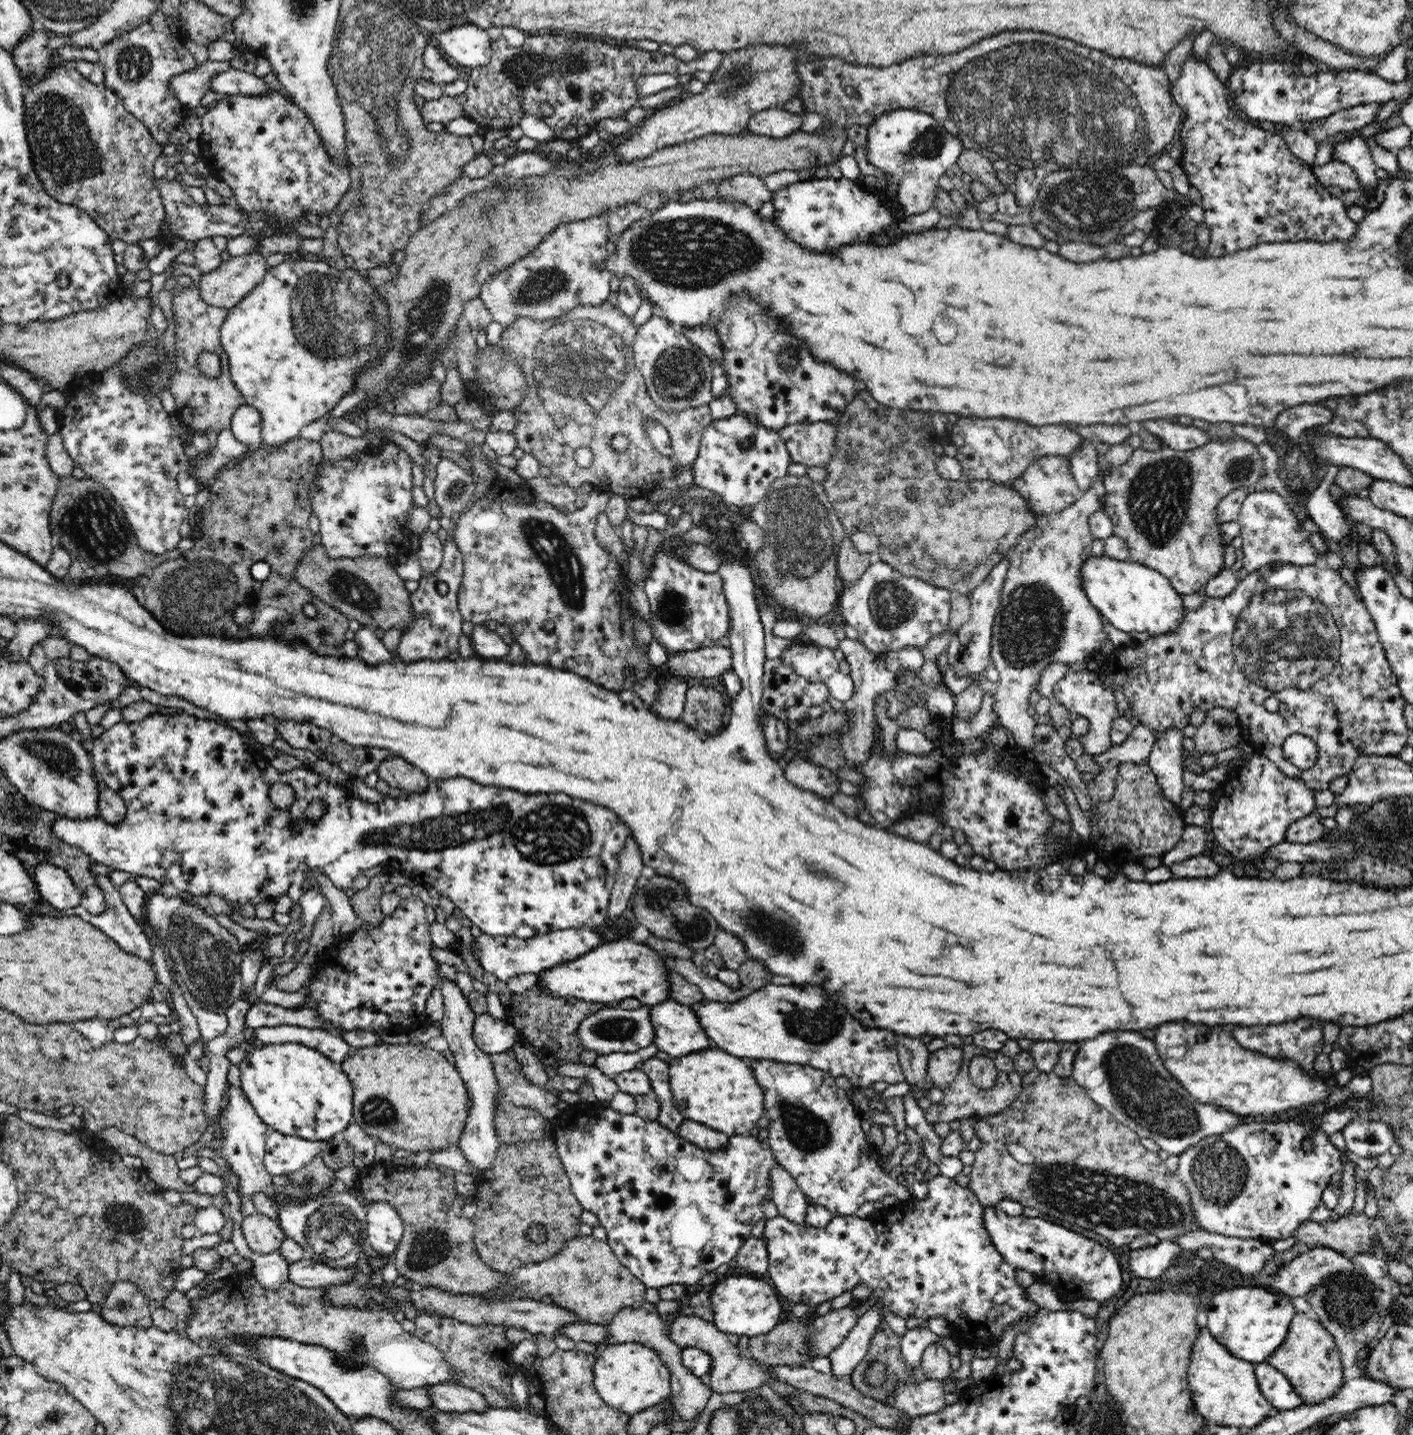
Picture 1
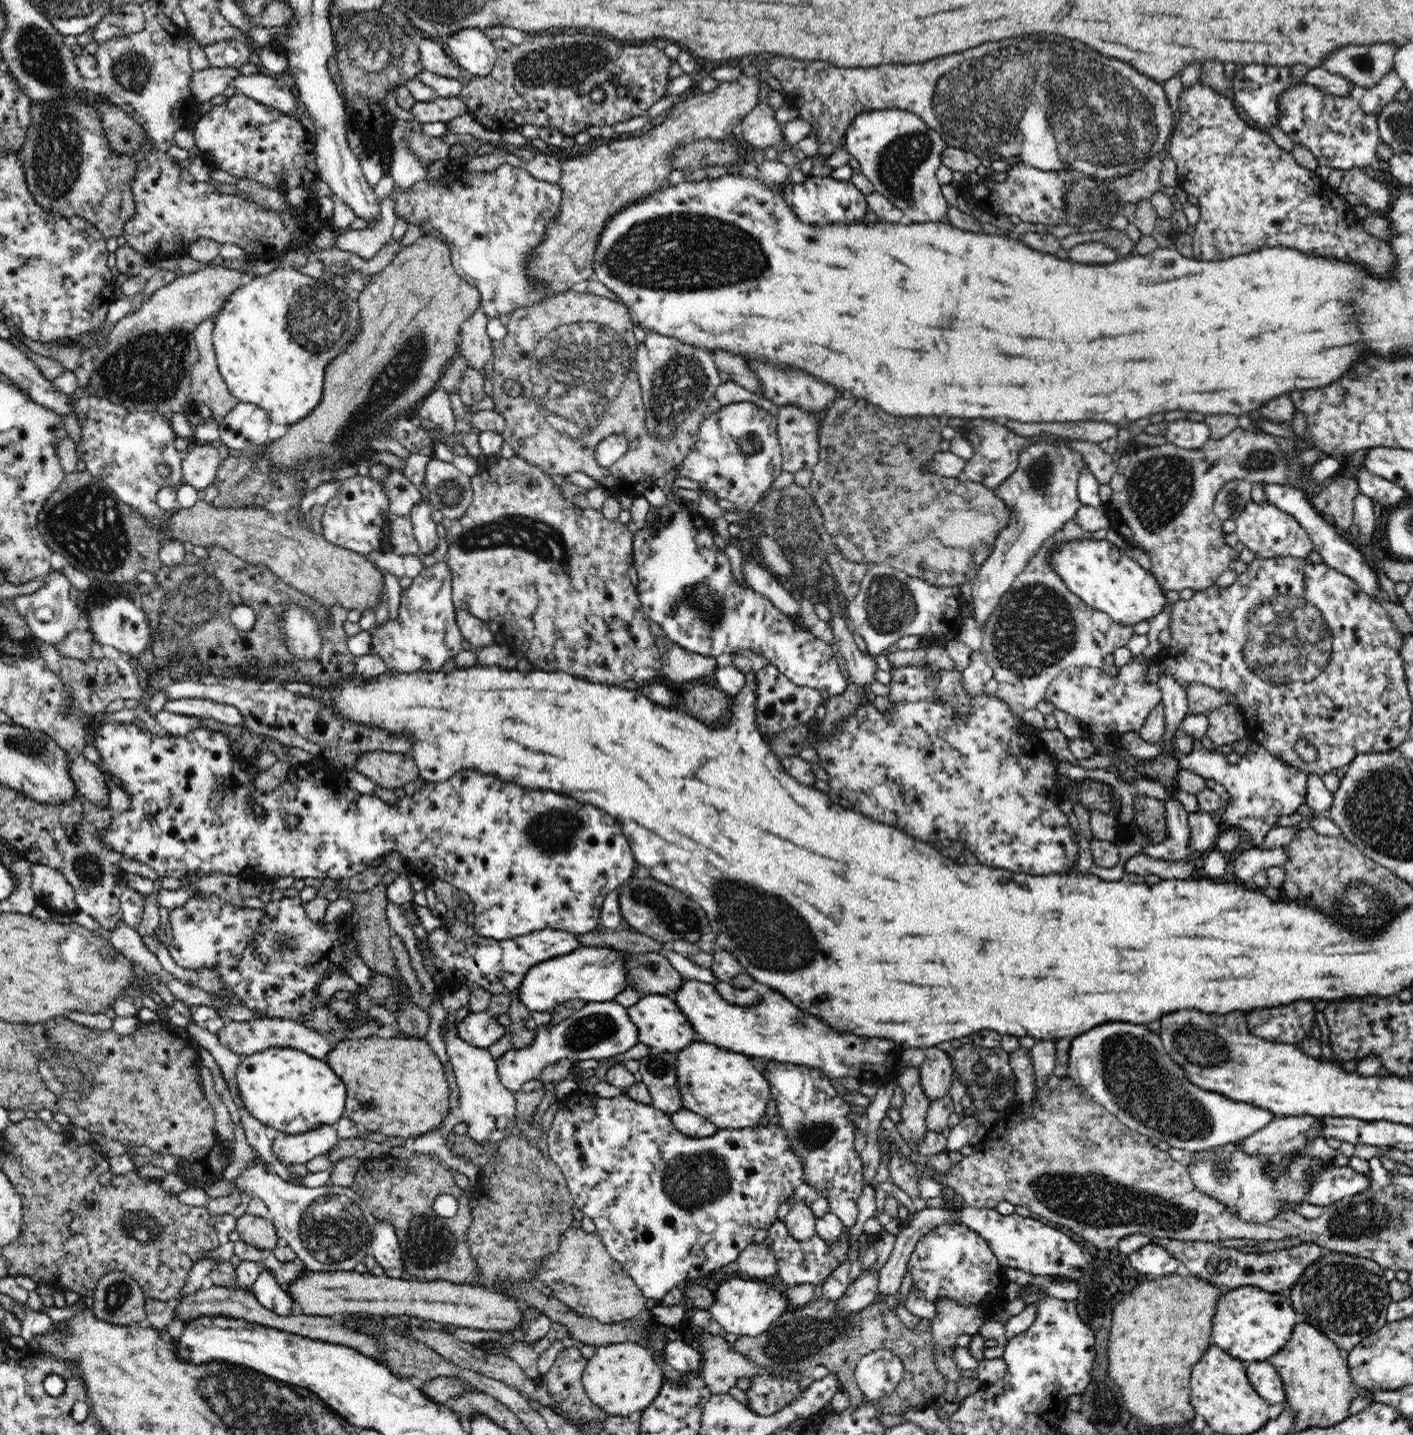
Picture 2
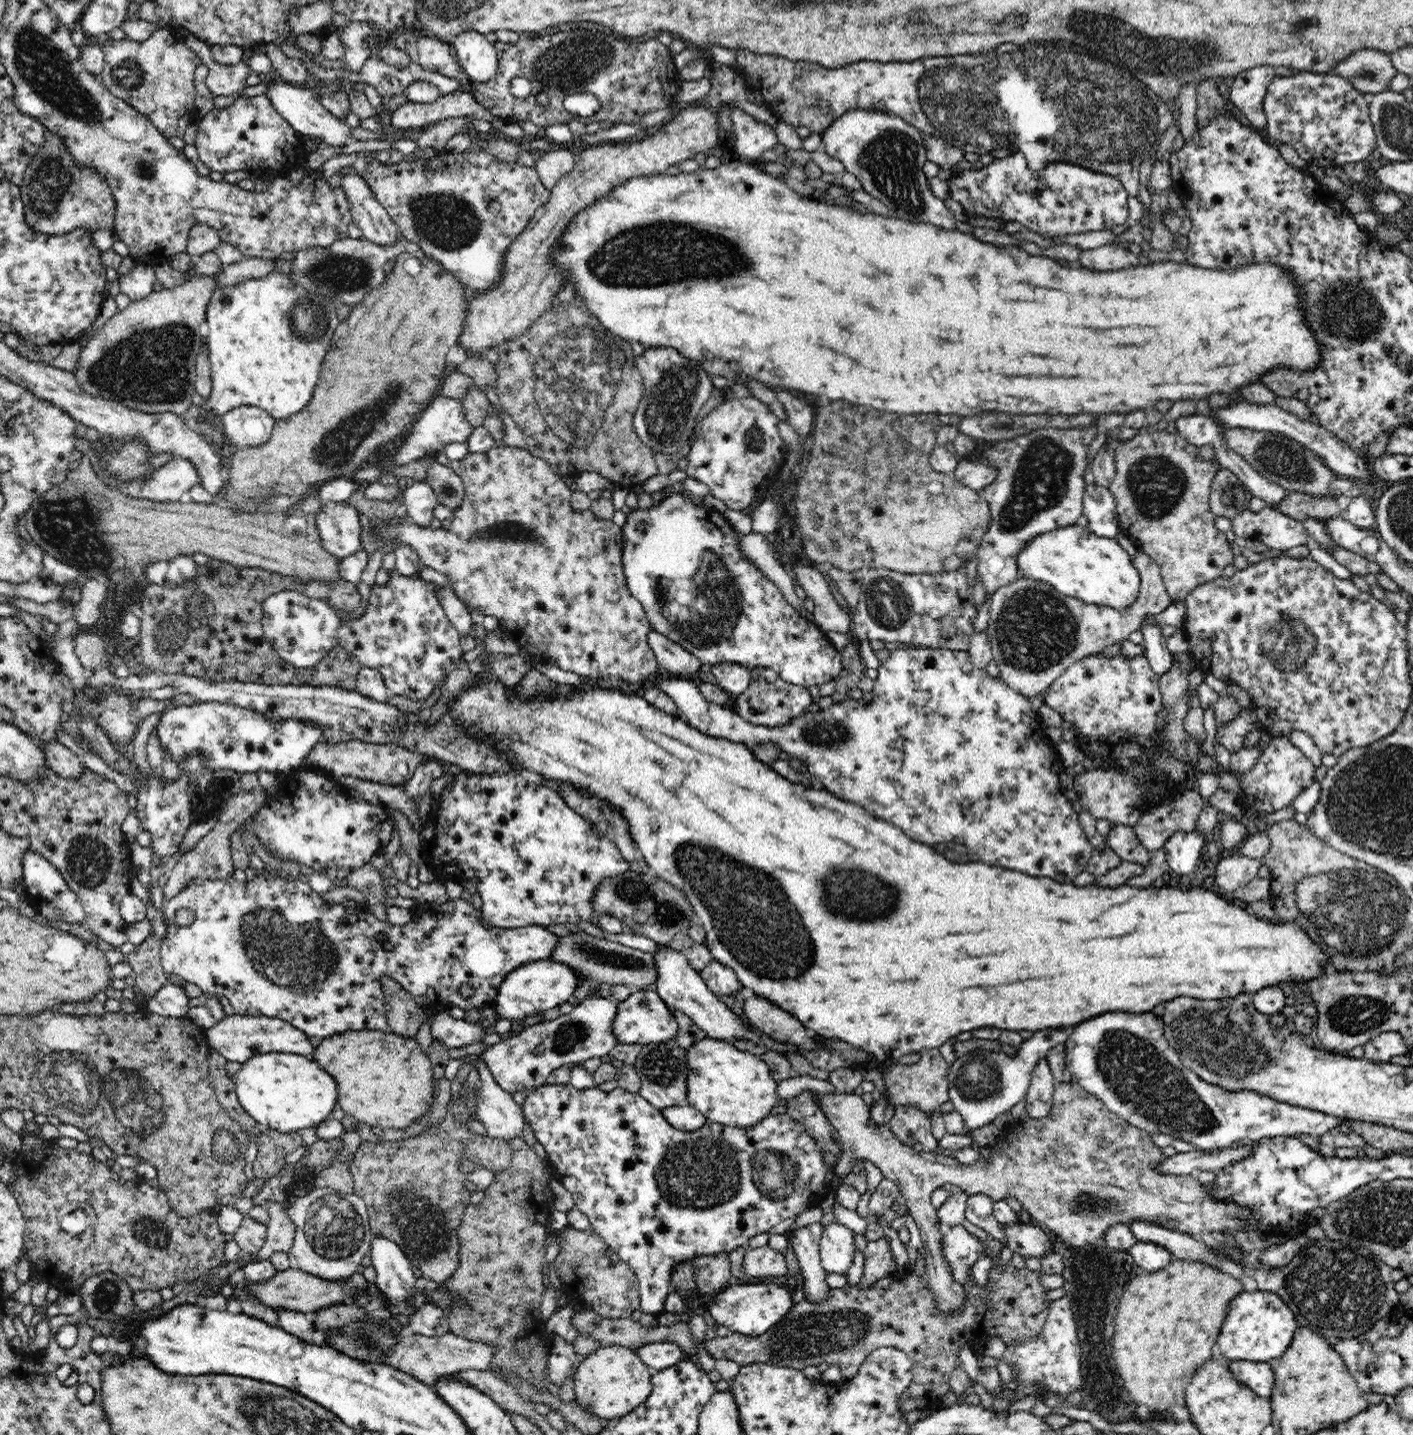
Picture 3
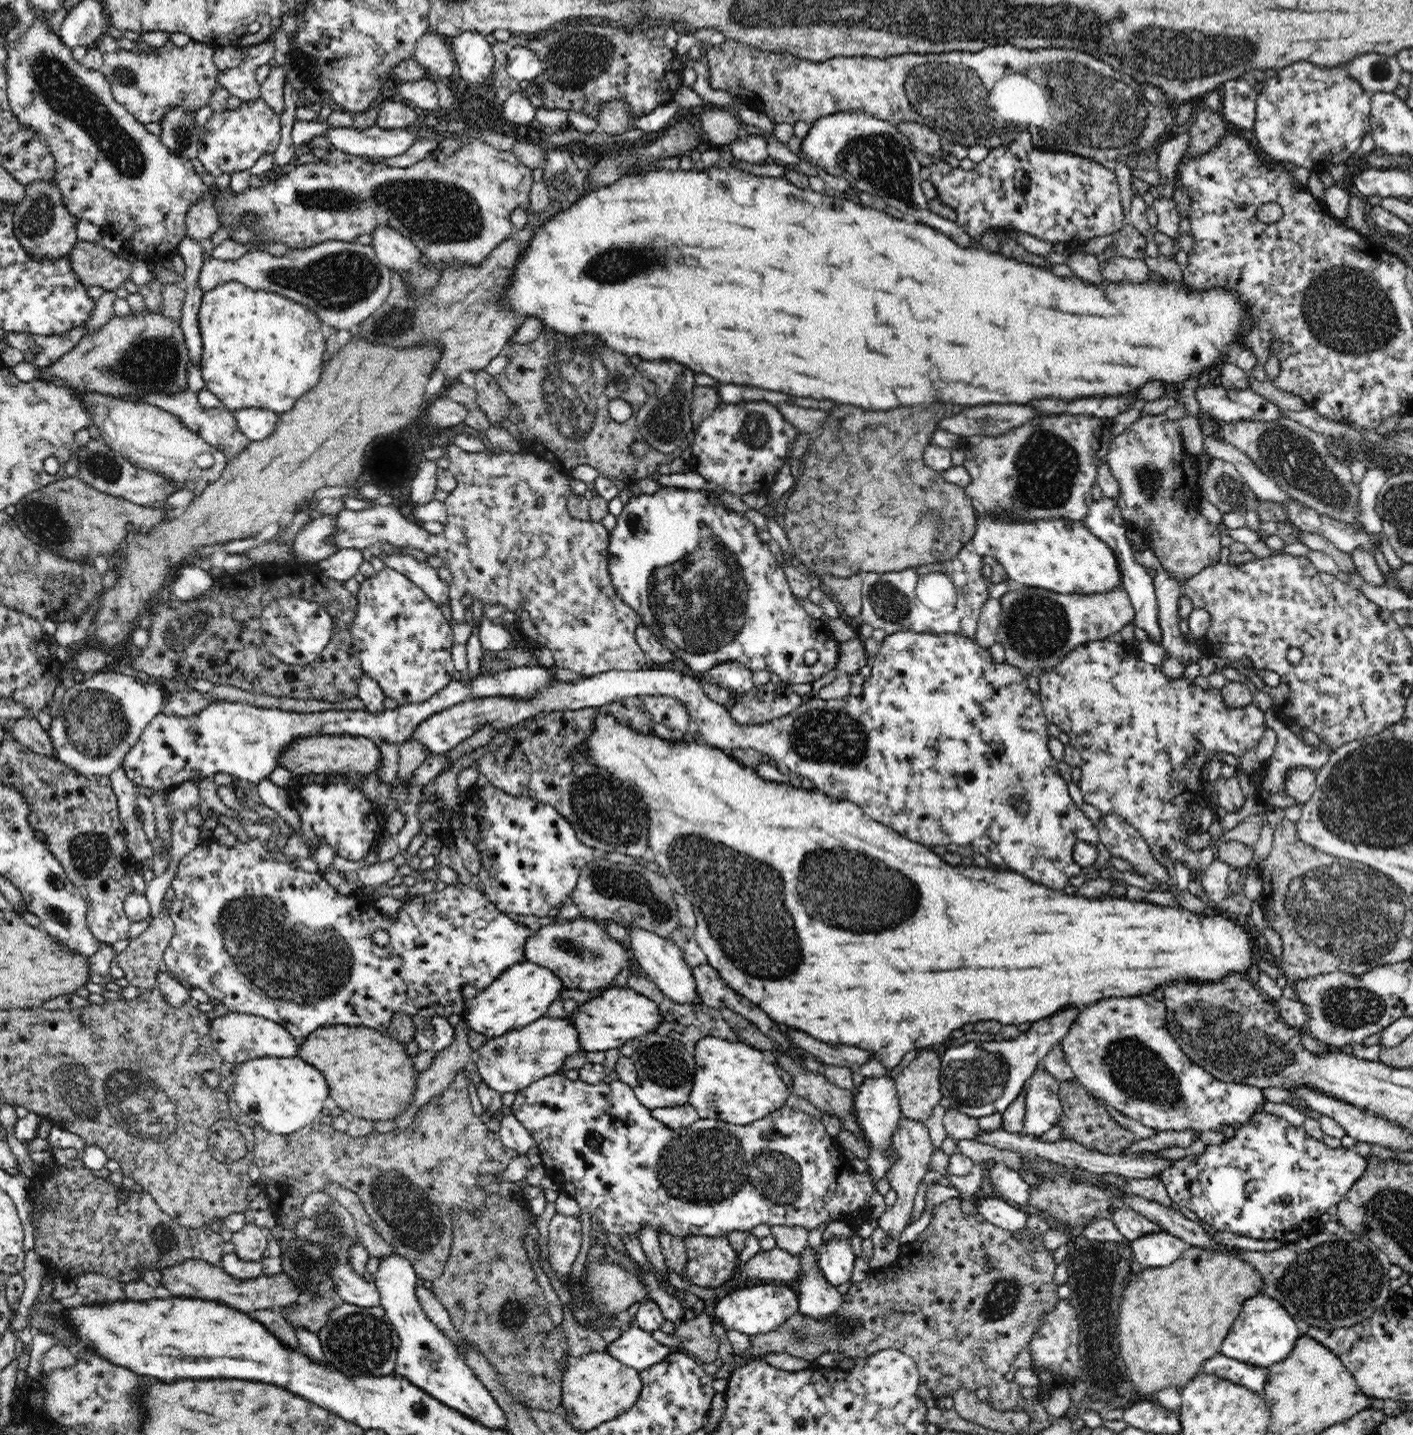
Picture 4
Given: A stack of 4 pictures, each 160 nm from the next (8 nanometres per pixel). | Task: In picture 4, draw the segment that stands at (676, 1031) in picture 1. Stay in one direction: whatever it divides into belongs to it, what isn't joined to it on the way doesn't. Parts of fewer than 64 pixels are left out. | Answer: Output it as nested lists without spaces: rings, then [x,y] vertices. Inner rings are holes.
[[[608,986],[598,996],[582,1005],[578,1005],[568,1020],[573,1022],[579,1034],[582,1050],[586,1052],[606,1052],[610,1048],[620,1048],[626,1041],[636,1038],[642,1033],[655,1032],[662,1022],[662,1015],[657,1002],[646,995],[632,990],[630,987]]]

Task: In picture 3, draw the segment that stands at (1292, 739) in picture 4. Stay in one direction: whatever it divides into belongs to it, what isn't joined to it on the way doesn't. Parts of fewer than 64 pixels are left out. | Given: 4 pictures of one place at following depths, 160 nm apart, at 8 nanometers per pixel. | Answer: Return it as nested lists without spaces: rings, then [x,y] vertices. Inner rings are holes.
[[[1273,738],[1264,744],[1264,750],[1256,762],[1256,766],[1248,772],[1226,772],[1239,778],[1241,791],[1239,801],[1249,811],[1258,810],[1262,813],[1273,813],[1289,805],[1314,779],[1314,764],[1310,761],[1289,738]]]

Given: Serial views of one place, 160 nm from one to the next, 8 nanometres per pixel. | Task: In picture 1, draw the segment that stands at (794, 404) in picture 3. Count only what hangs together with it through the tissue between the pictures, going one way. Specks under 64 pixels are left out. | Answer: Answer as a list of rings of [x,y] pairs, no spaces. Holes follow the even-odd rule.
[[[801,422],[779,430],[791,462],[825,467],[835,453],[835,424],[832,422]]]

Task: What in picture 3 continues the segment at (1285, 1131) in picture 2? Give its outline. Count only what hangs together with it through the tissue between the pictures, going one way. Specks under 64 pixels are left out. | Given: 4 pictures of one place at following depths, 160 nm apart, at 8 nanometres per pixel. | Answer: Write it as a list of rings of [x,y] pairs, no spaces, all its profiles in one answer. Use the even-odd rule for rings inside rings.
[[[1245,1141],[1244,1146],[1236,1146],[1236,1148],[1226,1148],[1217,1150],[1213,1154],[1203,1154],[1199,1152],[1180,1152],[1174,1156],[1166,1157],[1158,1166],[1160,1174],[1180,1174],[1193,1175],[1202,1172],[1202,1170],[1210,1170],[1216,1172],[1223,1166],[1228,1166],[1234,1161],[1239,1161],[1254,1152],[1256,1141]]]

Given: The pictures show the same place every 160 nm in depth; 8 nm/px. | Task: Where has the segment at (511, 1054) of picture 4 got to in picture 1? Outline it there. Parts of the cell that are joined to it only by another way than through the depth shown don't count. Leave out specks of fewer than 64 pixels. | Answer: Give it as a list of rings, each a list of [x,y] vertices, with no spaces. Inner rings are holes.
[[[641,1005],[636,1010],[604,1006],[583,1018],[577,1028],[577,1039],[583,1046],[583,1050],[594,1050],[598,1055],[612,1054],[612,1052],[636,1052],[641,1048],[650,1047],[654,1037],[650,1009],[646,1005]]]

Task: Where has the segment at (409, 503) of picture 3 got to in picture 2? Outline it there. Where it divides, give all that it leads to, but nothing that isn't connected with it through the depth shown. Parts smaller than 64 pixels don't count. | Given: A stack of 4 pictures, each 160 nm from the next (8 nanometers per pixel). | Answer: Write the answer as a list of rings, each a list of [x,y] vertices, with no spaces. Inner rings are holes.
[[[422,499],[420,502],[417,502],[417,505],[414,505],[409,512],[409,519],[413,526],[415,539],[418,541],[420,552],[424,554],[436,550],[440,538],[436,533],[437,523],[432,519],[433,509],[431,503]]]

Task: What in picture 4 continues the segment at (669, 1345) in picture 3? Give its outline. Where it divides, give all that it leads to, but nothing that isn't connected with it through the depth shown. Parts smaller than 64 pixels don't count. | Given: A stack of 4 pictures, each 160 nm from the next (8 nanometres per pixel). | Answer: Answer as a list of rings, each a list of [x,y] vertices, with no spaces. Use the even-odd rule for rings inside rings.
[[[631,1326],[610,1343],[606,1352],[624,1366],[641,1371],[654,1363],[662,1362],[672,1350],[656,1341],[650,1332]]]

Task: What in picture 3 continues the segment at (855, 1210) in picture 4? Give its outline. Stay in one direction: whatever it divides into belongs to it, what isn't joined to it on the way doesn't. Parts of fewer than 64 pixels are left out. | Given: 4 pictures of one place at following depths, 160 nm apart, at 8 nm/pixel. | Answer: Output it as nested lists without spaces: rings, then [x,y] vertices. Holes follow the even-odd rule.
[[[569,1083],[562,1086],[543,1084],[529,1090],[526,1100],[522,1106],[524,1119],[530,1124],[534,1131],[536,1141],[540,1143],[546,1151],[546,1160],[553,1170],[552,1177],[562,1183],[562,1186],[572,1193],[574,1203],[579,1211],[582,1211],[591,1223],[591,1228],[600,1235],[610,1248],[630,1265],[634,1276],[638,1279],[639,1297],[641,1300],[641,1310],[644,1314],[652,1314],[655,1317],[664,1312],[666,1297],[671,1292],[671,1276],[674,1265],[678,1262],[690,1261],[695,1256],[709,1255],[716,1253],[728,1253],[736,1250],[739,1246],[746,1246],[749,1238],[768,1232],[772,1226],[779,1222],[784,1222],[793,1216],[799,1216],[808,1209],[819,1206],[822,1198],[832,1191],[824,1185],[826,1174],[832,1170],[826,1167],[824,1155],[819,1143],[809,1133],[808,1129],[793,1120],[787,1113],[769,1115],[762,1121],[749,1127],[733,1127],[718,1123],[706,1122],[698,1130],[682,1131],[674,1128],[666,1119],[660,1109],[654,1108],[648,1100],[645,1100],[639,1093],[629,1092],[624,1088],[616,1088],[612,1092],[603,1092],[600,1088],[586,1088],[586,1090],[576,1090]]]

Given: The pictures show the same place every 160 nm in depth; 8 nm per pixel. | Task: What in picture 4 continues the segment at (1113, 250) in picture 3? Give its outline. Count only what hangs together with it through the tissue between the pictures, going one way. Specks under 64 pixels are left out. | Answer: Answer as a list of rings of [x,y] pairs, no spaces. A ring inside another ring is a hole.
[[[1115,256],[1105,263],[1101,261],[1102,277],[1110,282],[1146,282],[1151,271],[1144,261]]]

